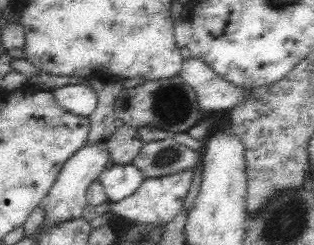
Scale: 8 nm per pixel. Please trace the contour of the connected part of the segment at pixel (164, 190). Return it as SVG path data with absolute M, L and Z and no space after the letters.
M192 168L162 177L145 178L130 197L126 197L118 203L108 203L106 209L115 217L119 216L127 219L131 224L162 228L174 221L179 215L178 213L182 211L182 205L184 205L184 199L188 195L188 191L190 191L192 181L194 181Z

